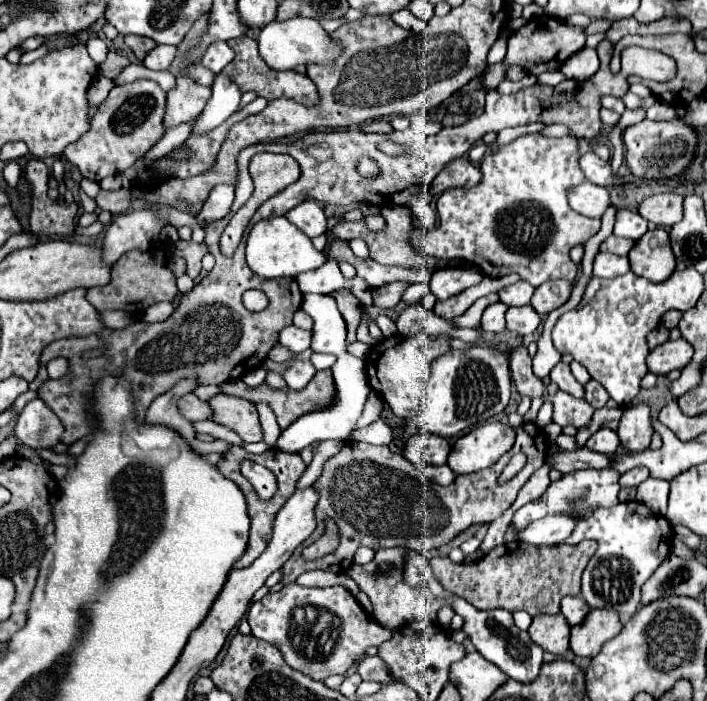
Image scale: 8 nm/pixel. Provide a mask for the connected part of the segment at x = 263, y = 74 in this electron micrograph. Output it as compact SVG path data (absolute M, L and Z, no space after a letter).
M239 36L239 38L233 38L227 42L233 52L235 52L235 60L223 70L227 76L231 76L235 80L235 84L243 90L243 92L249 92L253 90L257 96L263 96L267 100L273 100L273 98L293 98L295 102L313 102L313 100L319 100L317 96L317 86L303 74L299 72L275 72L271 70L259 56L257 52L257 42L249 36Z

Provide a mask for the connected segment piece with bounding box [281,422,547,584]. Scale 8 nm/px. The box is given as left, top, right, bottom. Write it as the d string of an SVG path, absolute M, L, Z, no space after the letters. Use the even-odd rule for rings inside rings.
M525 422L517 426L515 436L517 438L513 448L505 456L501 456L493 466L473 474L457 476L449 486L435 486L435 482L427 480L421 472L417 472L415 466L409 464L409 460L405 460L397 452L391 452L389 446L375 446L355 440L345 442L335 456L325 460L323 472L313 484L313 488L319 494L319 502L315 508L317 529L297 547L293 556L281 568L281 584L291 584L299 574L317 568L331 572L347 572L353 564L353 554L359 546L367 546L371 550L403 546L427 554L433 548L451 542L459 532L467 530L473 524L493 522L503 510L507 510L513 504L517 492L529 480L529 476L545 464L547 440L545 432L537 424ZM517 452L523 452L527 456L525 468L517 472L517 476L513 476L509 482L499 484L503 468ZM329 517L339 520L339 548L325 558L305 562L301 558L301 552L305 546L314 542L314 537L322 536L325 531L325 519Z

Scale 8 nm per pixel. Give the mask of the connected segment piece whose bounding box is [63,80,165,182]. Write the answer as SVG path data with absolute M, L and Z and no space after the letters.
M135 80L131 84L115 86L107 102L103 102L91 118L91 128L81 140L69 144L63 156L79 168L83 178L101 182L107 176L129 168L141 154L145 154L163 134L165 90L153 80Z

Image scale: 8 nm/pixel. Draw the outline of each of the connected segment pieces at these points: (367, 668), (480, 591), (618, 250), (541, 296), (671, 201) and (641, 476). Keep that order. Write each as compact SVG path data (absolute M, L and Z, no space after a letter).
M365 656L359 662L357 672L363 680L371 680L371 682L379 682L379 684L393 682L393 674L389 672L389 666L379 656Z
M583 540L577 546L545 546L545 548L529 548L529 552L523 552L523 548L511 548L511 546L499 546L493 548L489 554L485 554L481 560L475 564L453 564L449 558L435 556L429 560L433 576L443 584L445 590L465 598L469 604L473 604L479 610L493 610L493 608L505 608L509 612L525 610L531 616L537 614L557 614L559 612L559 602L565 596L579 596L581 594L581 574L591 560L591 556L597 550L595 540Z
M609 236L601 246L599 246L599 250L601 252L611 252L611 254L617 254L617 256L627 256L629 254L629 250L631 250L631 246L633 246L633 240L629 240L629 238L619 238L619 236Z
M549 280L535 290L535 294L531 298L531 306L537 310L537 314L545 316L567 302L571 288L573 288L573 284L567 280Z
M655 194L639 204L639 214L655 226L671 228L683 216L683 198L679 194Z
M641 466L641 468L633 468L633 470L625 472L625 474L621 474L619 484L621 486L639 486L647 478L649 478L649 470L645 466Z

